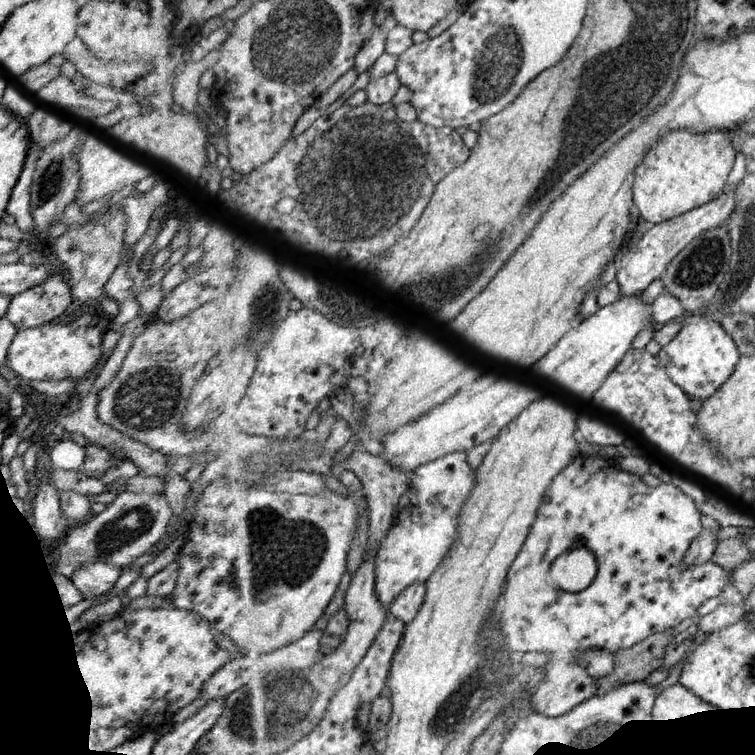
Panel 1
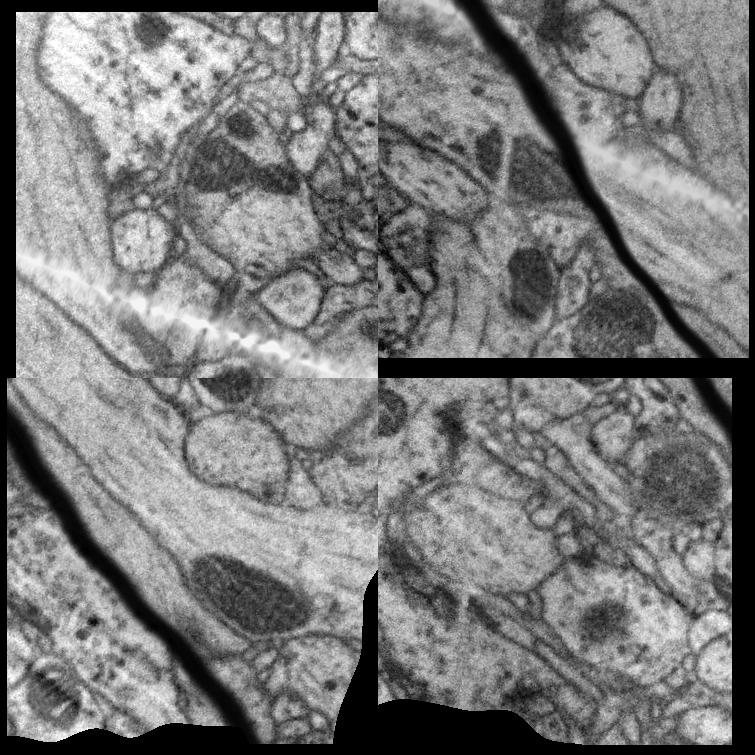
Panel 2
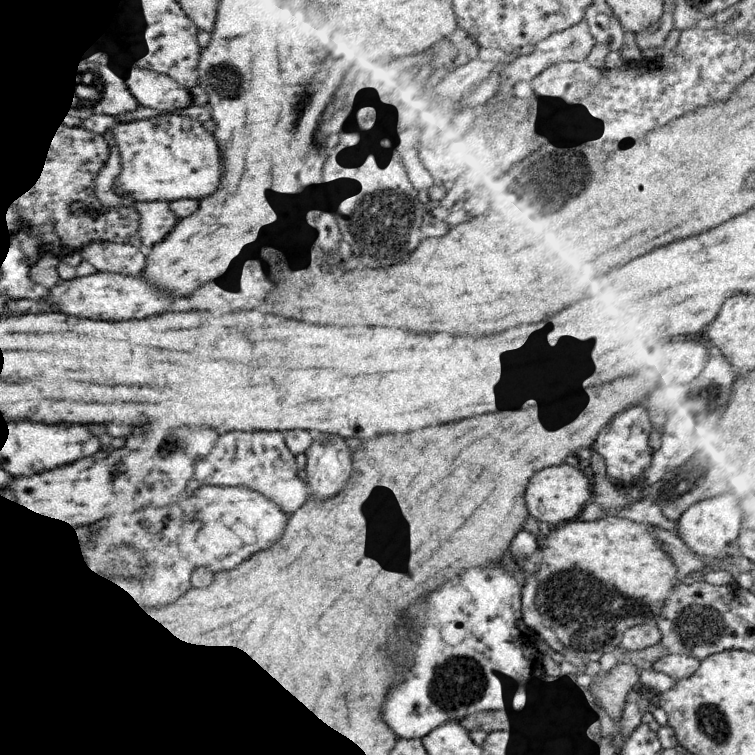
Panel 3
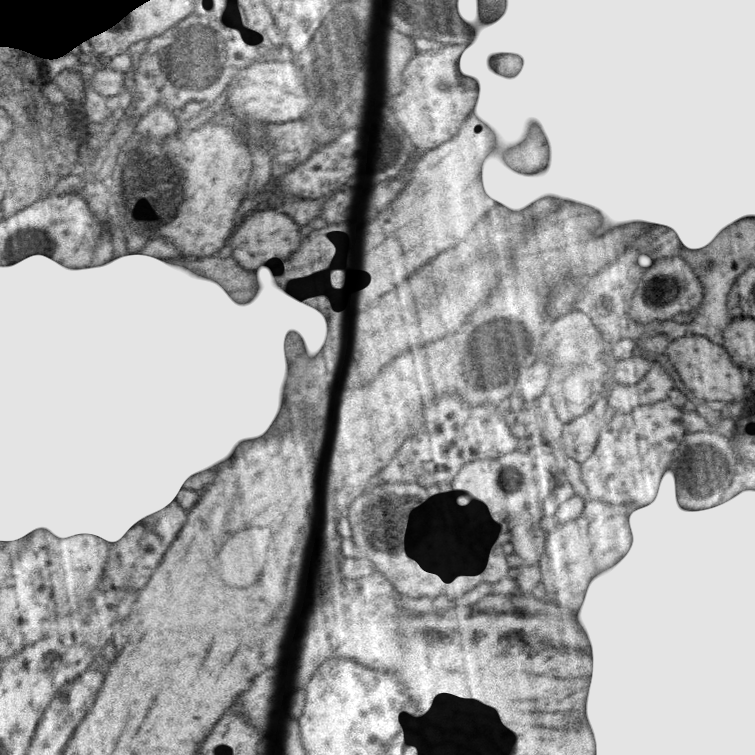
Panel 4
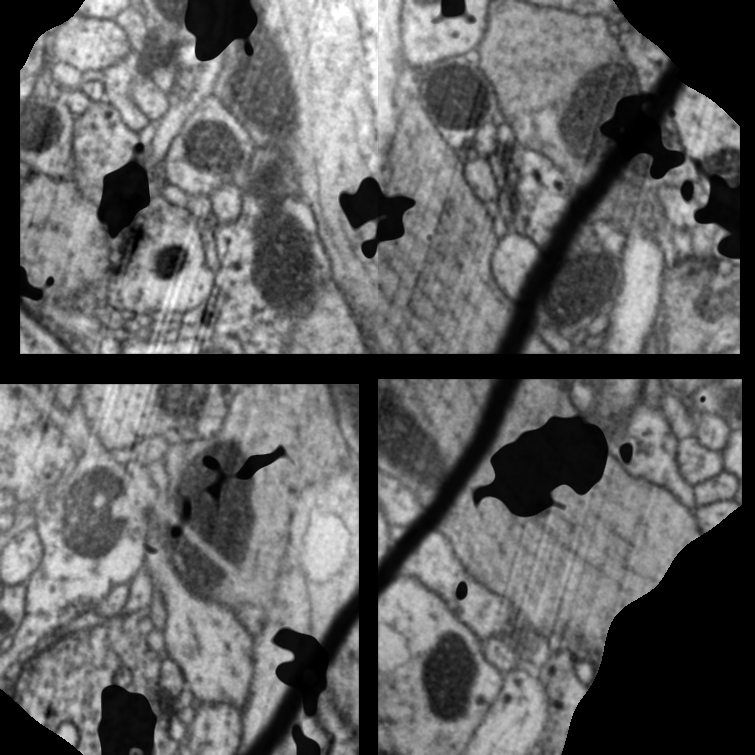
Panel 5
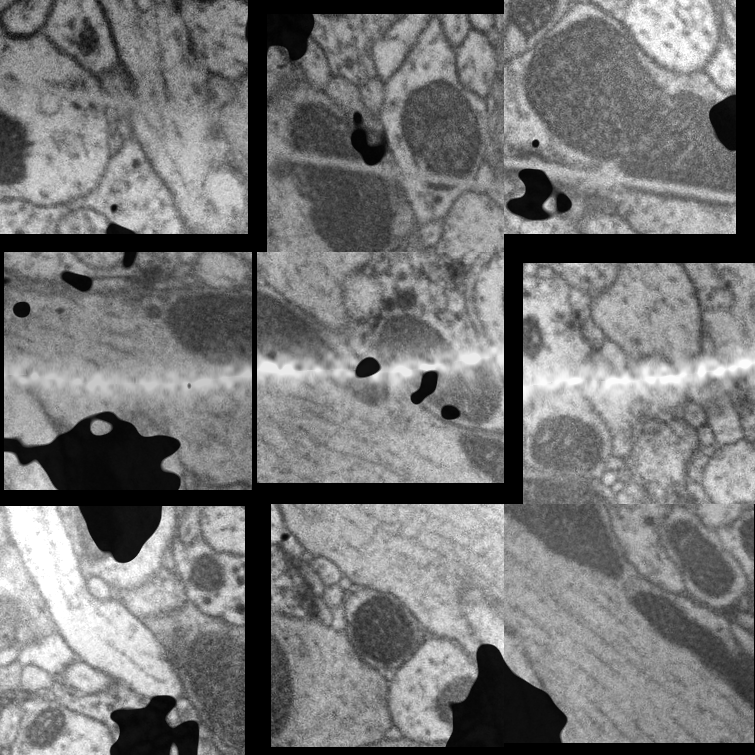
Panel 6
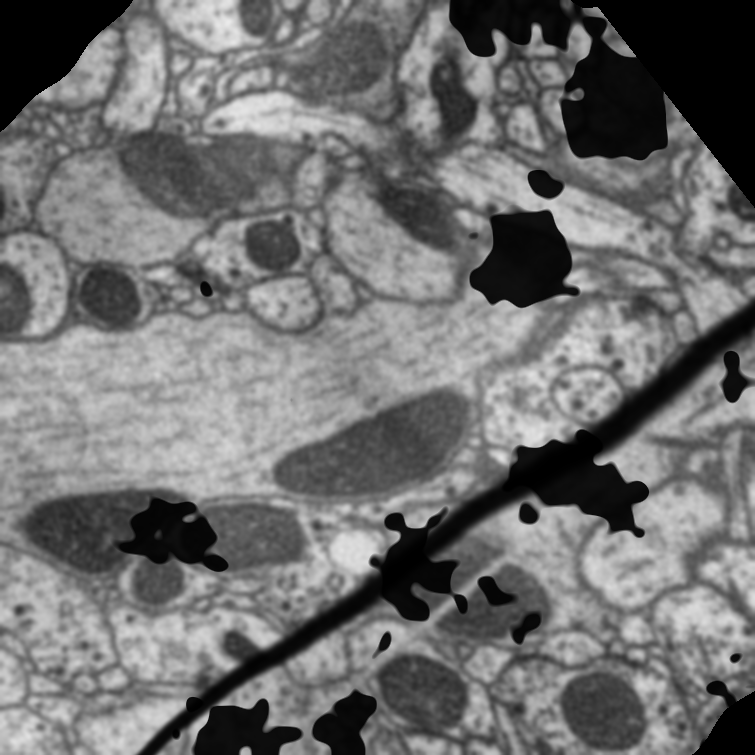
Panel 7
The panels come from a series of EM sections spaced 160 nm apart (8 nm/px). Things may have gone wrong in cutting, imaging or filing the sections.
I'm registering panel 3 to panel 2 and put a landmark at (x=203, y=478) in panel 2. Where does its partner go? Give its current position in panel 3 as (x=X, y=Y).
(x=741, y=291)

